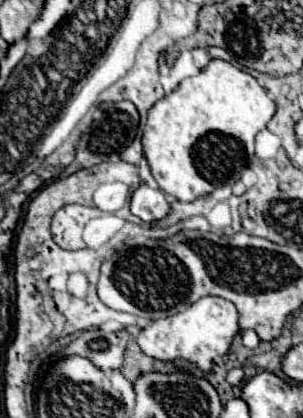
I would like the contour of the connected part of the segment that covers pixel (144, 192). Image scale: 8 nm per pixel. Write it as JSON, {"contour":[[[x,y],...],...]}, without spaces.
{"contour":[[[141,184],[131,196],[131,212],[145,224],[151,224],[155,220],[163,220],[171,212],[171,204],[161,190]]]}

